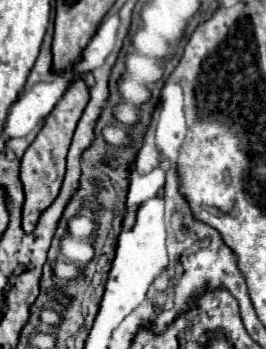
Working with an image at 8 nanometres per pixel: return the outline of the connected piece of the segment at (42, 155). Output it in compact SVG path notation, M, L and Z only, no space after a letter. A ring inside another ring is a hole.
M73 80L69 84L69 88L65 90L65 94L61 96L61 100L55 104L53 112L45 118L45 124L43 124L41 132L37 134L37 138L33 140L33 144L23 154L21 174L19 174L23 192L25 192L25 202L23 202L23 210L21 210L21 226L27 234L31 234L35 230L41 212L47 210L59 194L59 188L61 188L61 182L65 176L65 156L67 156L71 138L73 138L73 132L77 128L77 122L79 122L87 104L89 104L87 82Z

